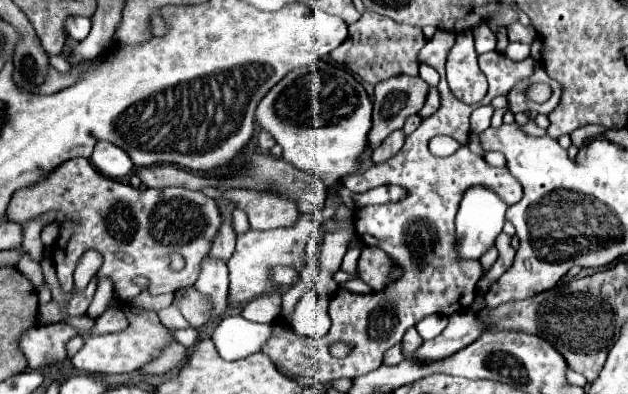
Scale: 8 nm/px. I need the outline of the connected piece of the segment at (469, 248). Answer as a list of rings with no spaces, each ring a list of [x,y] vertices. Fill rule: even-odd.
[[[473,185],[463,193],[463,199],[459,203],[455,227],[457,227],[457,251],[463,259],[479,259],[493,243],[495,237],[501,233],[503,223],[505,223],[505,211],[507,203],[497,197],[495,191],[483,185]]]

